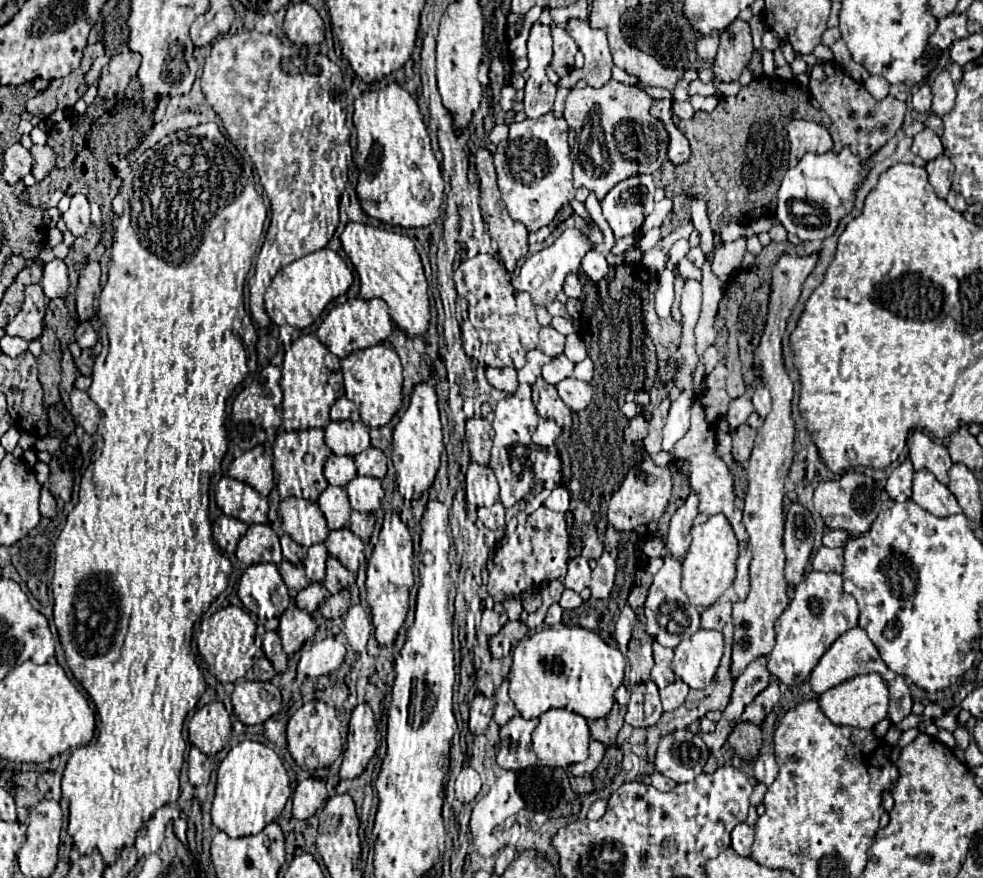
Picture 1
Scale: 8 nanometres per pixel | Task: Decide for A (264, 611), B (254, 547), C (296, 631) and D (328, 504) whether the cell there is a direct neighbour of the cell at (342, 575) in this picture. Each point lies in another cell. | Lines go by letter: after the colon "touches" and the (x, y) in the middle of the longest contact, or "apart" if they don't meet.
A: apart
B: apart
C: apart
D: apart

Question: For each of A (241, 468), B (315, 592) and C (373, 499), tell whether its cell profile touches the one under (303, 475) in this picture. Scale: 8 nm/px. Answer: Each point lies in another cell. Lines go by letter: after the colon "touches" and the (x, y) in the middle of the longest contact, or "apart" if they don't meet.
A: touches (272, 460)
B: apart
C: apart

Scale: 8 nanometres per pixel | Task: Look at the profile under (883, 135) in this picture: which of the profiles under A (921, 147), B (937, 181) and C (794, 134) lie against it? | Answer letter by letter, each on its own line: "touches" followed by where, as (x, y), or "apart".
A: apart
B: apart
C: touches (831, 139)

